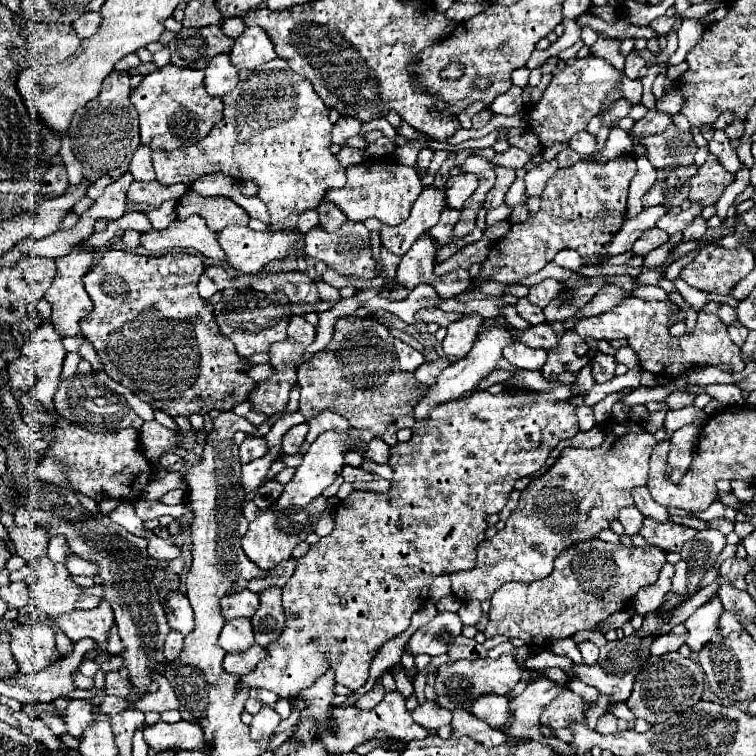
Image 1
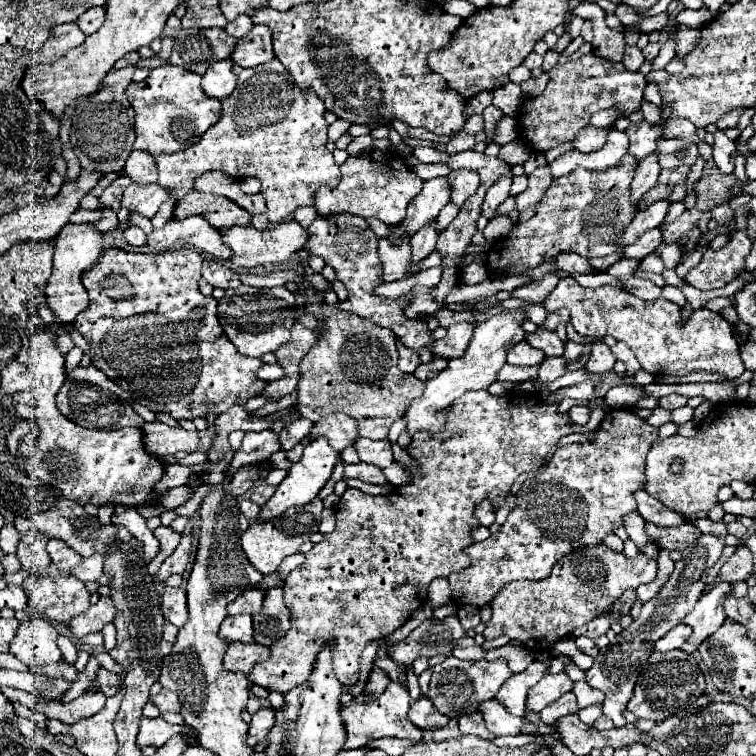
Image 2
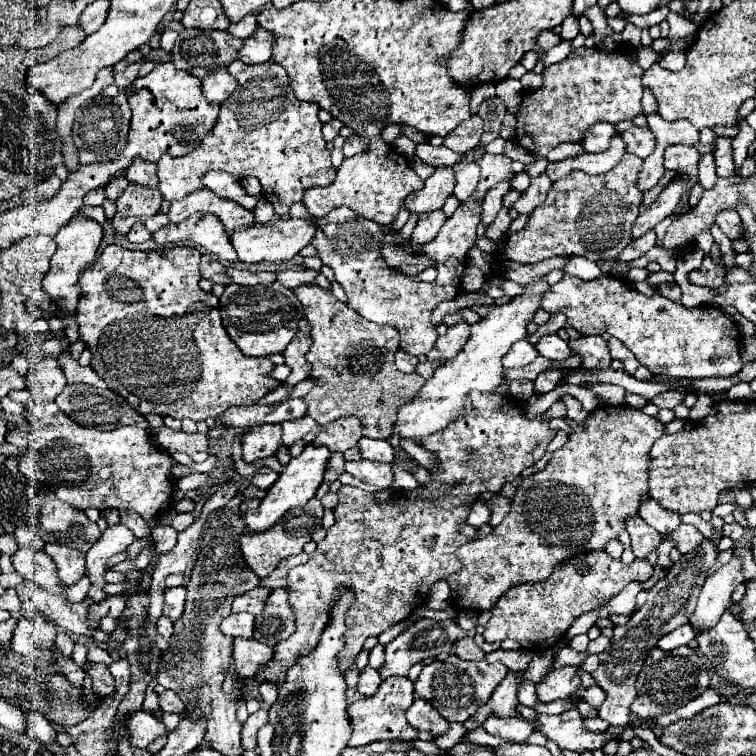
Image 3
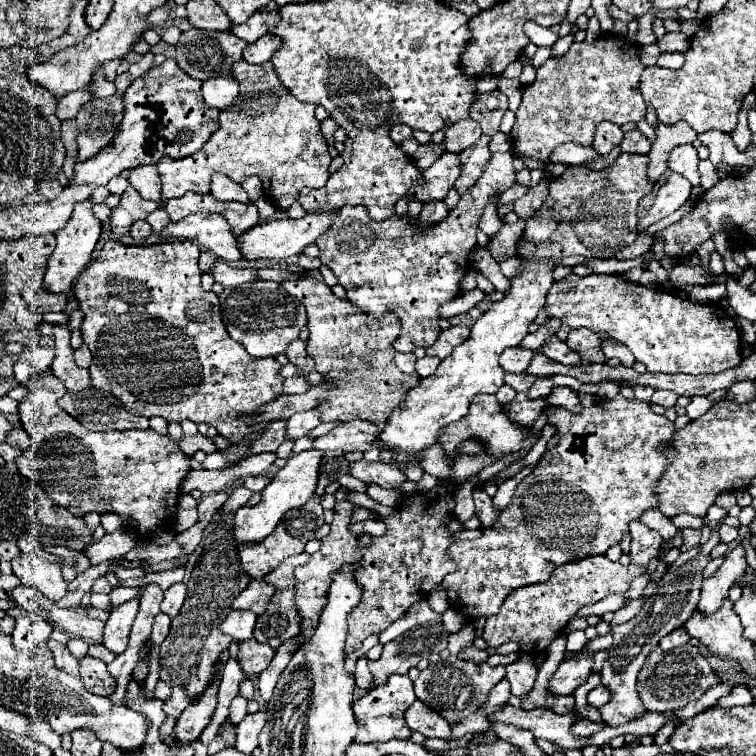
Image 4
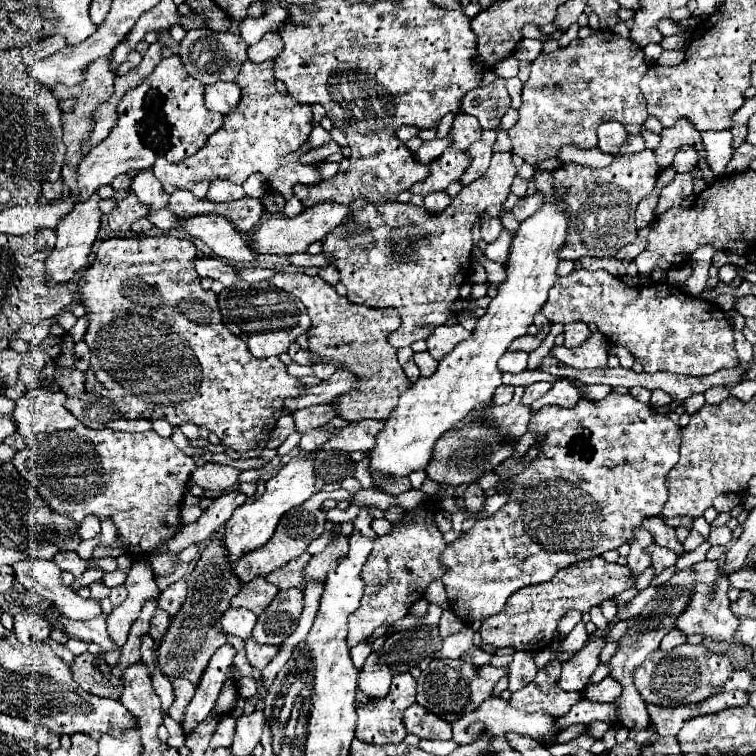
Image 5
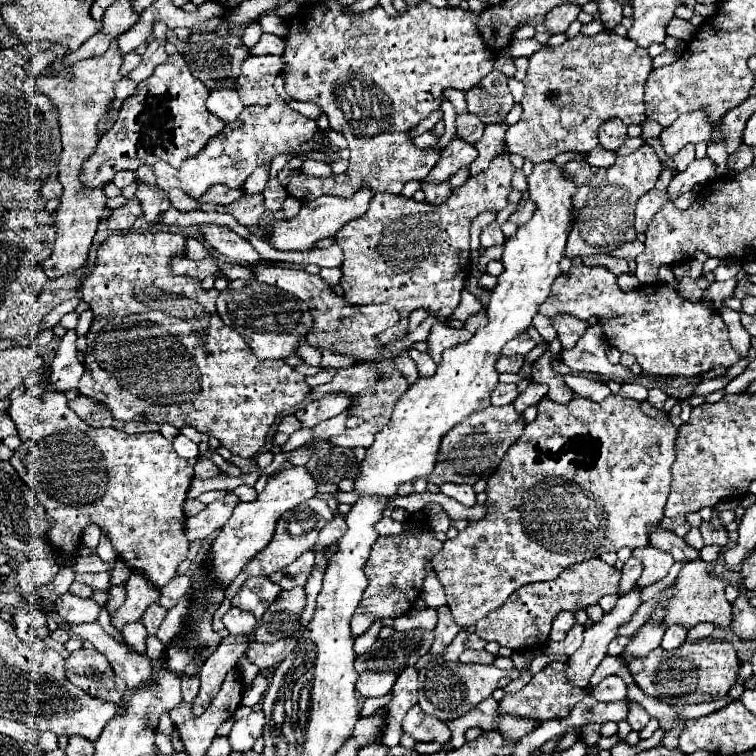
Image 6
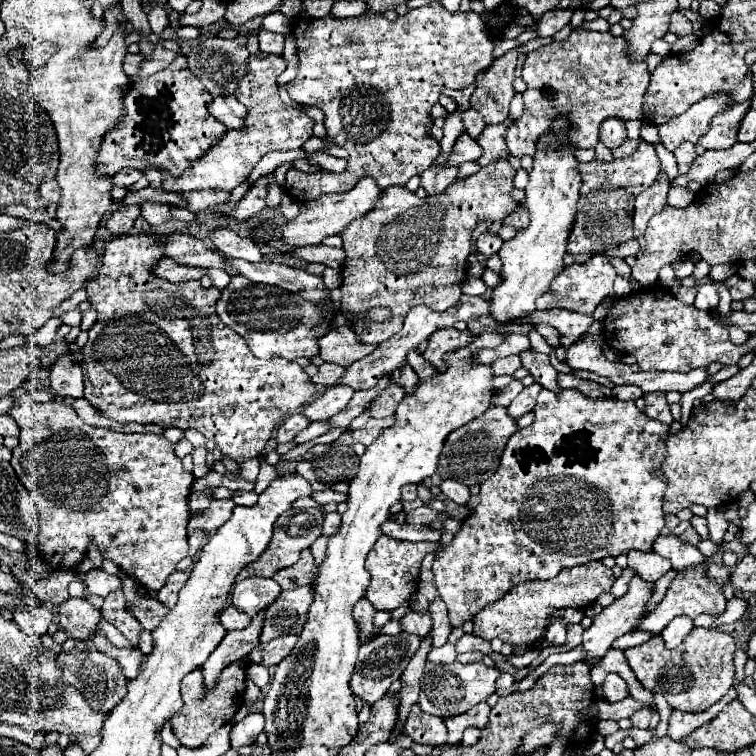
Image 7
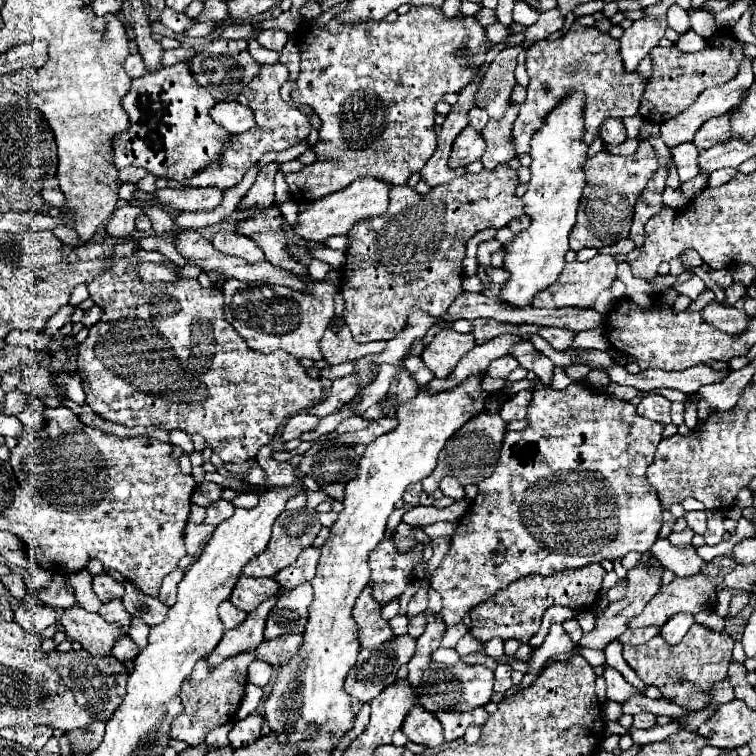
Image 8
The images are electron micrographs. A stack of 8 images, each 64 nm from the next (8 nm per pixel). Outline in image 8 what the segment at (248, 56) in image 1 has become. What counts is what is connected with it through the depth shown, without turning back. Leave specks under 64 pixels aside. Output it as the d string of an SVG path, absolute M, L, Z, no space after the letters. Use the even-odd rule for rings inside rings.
M262 30L258 34L258 42L274 52L280 52L284 48L284 44L288 42L288 34L284 30Z

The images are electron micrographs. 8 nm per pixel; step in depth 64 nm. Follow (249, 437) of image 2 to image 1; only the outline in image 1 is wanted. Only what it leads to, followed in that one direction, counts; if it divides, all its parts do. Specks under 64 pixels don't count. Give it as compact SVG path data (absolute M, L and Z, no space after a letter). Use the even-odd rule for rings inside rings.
M246 438L240 444L242 464L248 464L248 462L252 462L256 458L262 458L266 452L268 452L268 446L266 446L266 440L264 438Z

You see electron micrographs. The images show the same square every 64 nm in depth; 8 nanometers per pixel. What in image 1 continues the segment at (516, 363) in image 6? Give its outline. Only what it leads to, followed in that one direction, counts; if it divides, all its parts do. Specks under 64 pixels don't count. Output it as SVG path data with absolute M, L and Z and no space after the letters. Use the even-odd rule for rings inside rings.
M516 342L516 344L508 344L508 348L504 348L504 358L516 368L540 370L544 366L546 352L542 348L536 350L536 348L522 344L522 342Z

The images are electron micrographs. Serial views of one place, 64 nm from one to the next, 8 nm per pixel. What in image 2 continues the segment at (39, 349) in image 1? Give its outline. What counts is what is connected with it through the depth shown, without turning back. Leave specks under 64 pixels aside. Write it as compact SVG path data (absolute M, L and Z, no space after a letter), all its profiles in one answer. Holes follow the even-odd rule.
M48 326L38 330L32 336L32 380L31 392L36 400L35 415L40 438L36 442L34 454L26 460L26 470L32 478L38 478L58 490L70 500L76 500L80 504L92 502L96 506L102 504L124 504L124 506L142 506L156 498L156 492L152 490L154 484L164 474L164 464L160 458L154 458L146 452L142 442L142 430L140 428L120 428L120 430L86 430L78 424L70 422L66 416L60 414L60 410L54 406L54 396L60 390L66 379L65 356L56 346L56 334Z

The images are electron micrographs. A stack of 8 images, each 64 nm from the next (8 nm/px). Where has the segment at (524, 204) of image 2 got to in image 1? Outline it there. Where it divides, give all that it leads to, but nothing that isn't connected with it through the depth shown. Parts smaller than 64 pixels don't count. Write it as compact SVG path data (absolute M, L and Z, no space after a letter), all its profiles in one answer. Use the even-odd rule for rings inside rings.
M544 160L544 162L540 162L538 166L530 168L528 174L524 176L528 198L532 198L532 196L540 196L540 194L544 192L544 188L546 188L548 178L550 178L556 170L558 170L558 162L556 162L556 160L550 160L550 162Z

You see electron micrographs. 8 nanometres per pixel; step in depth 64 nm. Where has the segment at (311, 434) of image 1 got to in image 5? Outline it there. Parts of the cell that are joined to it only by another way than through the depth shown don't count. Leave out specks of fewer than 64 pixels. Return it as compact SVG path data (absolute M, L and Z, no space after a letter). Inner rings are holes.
M360 420L352 422L346 428L338 428L330 438L320 446L320 450L342 450L342 452L368 452L376 444L378 432L384 428L384 422L378 420Z

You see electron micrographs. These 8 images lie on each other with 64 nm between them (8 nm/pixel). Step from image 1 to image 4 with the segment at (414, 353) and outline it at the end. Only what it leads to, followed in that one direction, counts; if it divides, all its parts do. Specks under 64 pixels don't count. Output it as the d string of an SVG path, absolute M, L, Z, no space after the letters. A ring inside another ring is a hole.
M396 352L396 366L406 372L406 374L414 374L414 362L416 362L416 356L414 354L402 354L402 352Z

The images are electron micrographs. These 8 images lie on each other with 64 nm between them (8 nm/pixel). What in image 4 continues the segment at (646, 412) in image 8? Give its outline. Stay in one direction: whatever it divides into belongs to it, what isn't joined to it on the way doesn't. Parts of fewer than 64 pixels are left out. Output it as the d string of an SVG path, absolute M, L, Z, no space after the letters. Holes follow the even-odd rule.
M656 390L654 396L650 398L650 402L662 406L662 408L674 408L676 406L676 400L678 400L678 394L676 392L670 392L670 390Z

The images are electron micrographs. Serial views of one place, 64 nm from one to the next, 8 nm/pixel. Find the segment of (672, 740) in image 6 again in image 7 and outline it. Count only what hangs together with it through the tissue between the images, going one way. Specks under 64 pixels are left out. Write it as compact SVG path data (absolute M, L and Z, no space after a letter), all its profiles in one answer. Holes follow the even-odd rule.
M737 649L734 655L734 666L735 666L735 675L737 677L737 681L744 681L746 675L744 673L744 667L748 660L748 656L746 652L743 650ZM731 686L729 692L714 706L710 706L708 710L704 712L696 712L696 714L690 714L690 712L680 712L680 710L672 710L672 716L670 716L670 728L668 728L668 738L672 740L680 740L682 736L690 734L694 728L710 722L718 712L722 712L724 708L731 701L737 699L737 691L734 686Z

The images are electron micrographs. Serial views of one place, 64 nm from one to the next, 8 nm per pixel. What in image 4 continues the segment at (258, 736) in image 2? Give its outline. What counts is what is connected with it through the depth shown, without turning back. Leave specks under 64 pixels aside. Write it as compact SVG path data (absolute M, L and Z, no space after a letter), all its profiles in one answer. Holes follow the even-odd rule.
M256 712L248 714L236 728L236 750L244 754L252 754L252 750L258 746L258 734L266 724L266 714Z

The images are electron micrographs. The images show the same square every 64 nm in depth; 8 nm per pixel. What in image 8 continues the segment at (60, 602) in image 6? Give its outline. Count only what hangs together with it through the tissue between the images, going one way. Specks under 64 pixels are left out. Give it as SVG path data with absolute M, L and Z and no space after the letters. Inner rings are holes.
M82 606L66 608L60 616L66 636L80 642L92 656L108 656L122 634L118 624L108 624L98 612L86 612Z

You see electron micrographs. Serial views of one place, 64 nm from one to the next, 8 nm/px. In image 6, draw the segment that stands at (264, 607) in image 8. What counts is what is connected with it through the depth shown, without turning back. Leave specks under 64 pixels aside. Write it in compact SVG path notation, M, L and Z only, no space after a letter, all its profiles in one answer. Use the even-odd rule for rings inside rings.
M228 636L222 640L216 652L202 664L198 672L200 692L192 702L192 712L196 712L196 716L208 708L212 696L216 696L216 692L220 690L224 676L236 666L238 658L246 652L246 648L248 648L246 636Z

